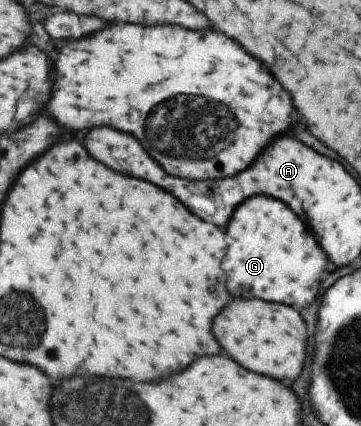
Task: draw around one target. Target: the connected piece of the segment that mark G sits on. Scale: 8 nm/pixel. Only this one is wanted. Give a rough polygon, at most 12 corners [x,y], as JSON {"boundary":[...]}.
{"boundary":[[243,201],[231,295],[309,307],[329,261],[283,201]]}

